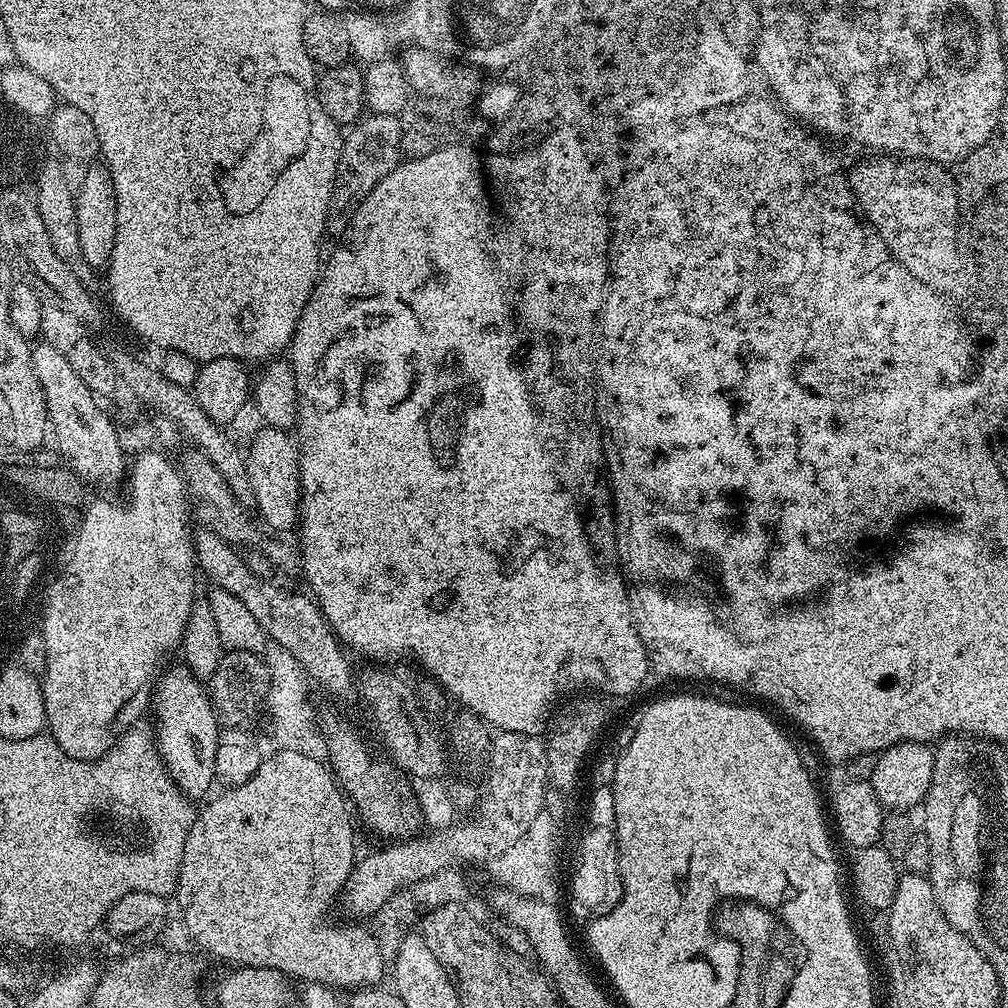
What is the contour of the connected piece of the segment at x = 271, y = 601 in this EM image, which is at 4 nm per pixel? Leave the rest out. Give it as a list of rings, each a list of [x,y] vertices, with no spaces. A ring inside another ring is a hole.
[[[200,528],[195,533],[196,562],[201,573],[204,572],[216,583],[215,587],[222,592],[234,594],[238,602],[250,610],[250,614],[262,626],[269,641],[284,646],[298,658],[308,672],[309,681],[321,684],[334,696],[348,696],[354,692],[354,668],[348,665],[349,653],[345,645],[336,638],[336,631],[322,614],[320,605],[311,595],[303,596],[300,592],[287,592],[279,588],[272,580],[258,578],[250,570],[247,559],[239,556],[233,545],[227,544],[211,528]],[[345,652],[345,653],[344,653]],[[348,655],[348,656],[347,656]]]

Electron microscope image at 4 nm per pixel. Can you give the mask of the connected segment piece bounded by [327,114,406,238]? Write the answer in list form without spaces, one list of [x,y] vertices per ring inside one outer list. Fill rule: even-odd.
[[[390,114],[365,115],[347,129],[344,136],[344,145],[338,158],[338,170],[336,171],[336,181],[334,190],[330,198],[328,207],[328,227],[327,231],[336,235],[336,238],[343,237],[348,228],[350,218],[358,210],[358,206],[390,174],[395,170],[396,165],[401,163],[401,144],[405,125],[400,125],[401,117]]]

